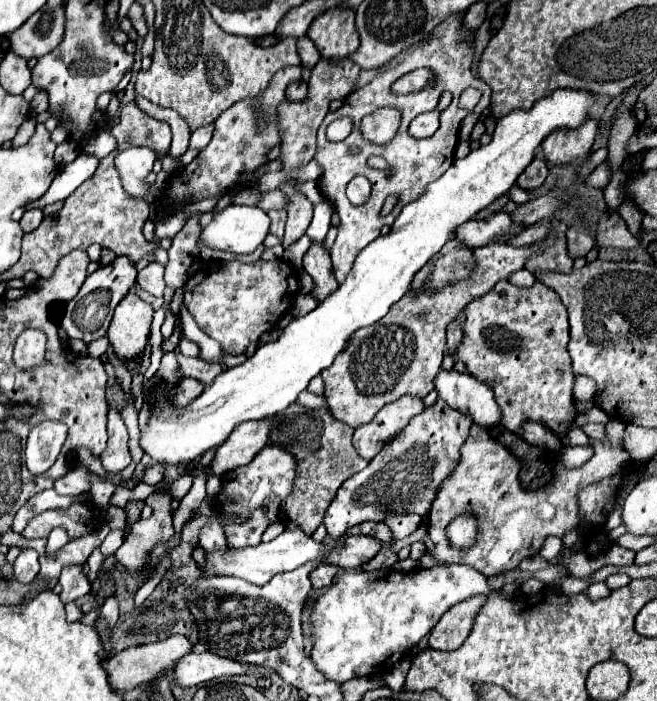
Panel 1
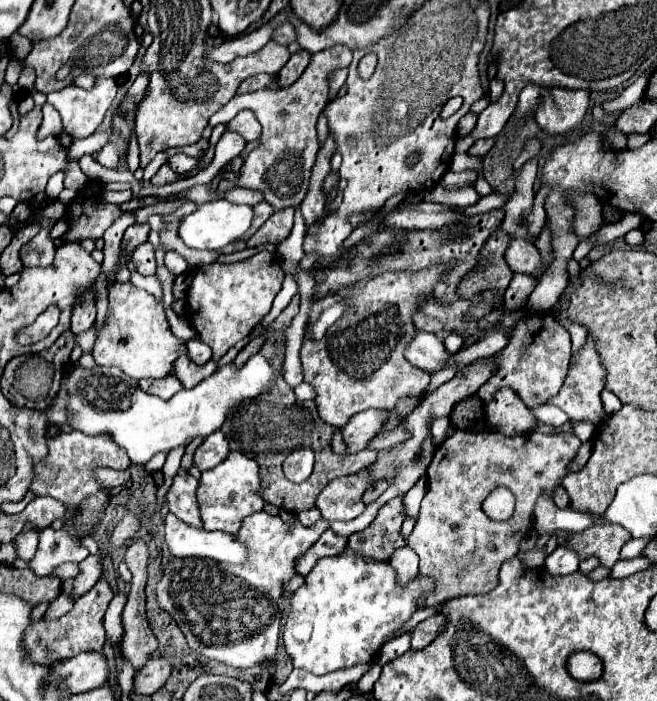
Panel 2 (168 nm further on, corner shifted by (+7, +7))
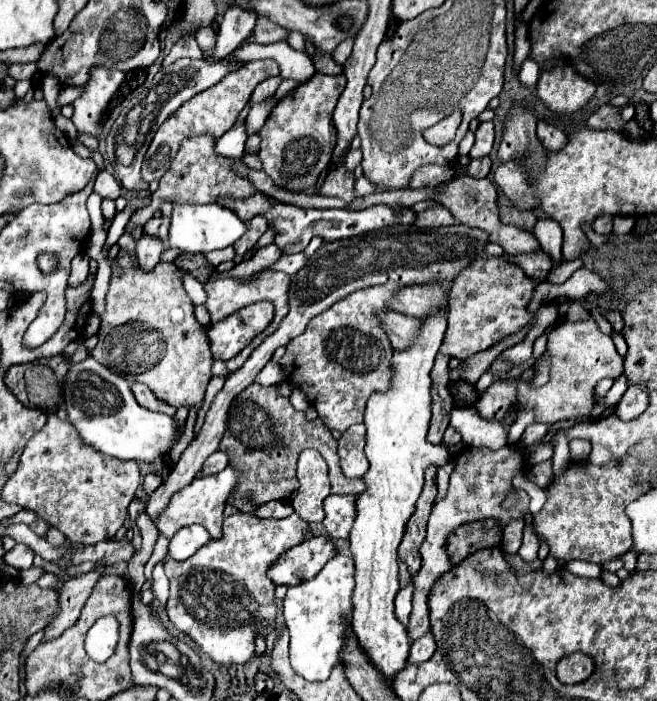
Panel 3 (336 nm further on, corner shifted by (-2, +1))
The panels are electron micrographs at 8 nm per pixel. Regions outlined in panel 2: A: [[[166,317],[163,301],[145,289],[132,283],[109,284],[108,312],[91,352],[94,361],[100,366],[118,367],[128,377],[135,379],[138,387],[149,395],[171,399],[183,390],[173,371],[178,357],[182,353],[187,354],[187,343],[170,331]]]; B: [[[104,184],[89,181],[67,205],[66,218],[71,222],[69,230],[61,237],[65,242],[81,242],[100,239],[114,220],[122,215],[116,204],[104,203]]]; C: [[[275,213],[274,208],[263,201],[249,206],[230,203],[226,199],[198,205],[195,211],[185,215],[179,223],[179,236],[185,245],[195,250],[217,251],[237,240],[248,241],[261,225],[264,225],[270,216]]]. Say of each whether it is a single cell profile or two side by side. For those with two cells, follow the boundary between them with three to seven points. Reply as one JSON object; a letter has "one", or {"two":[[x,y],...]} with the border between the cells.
{"A":{"two":[[172,374],[162,378],[140,378],[136,382]]},"B":"one","C":{"two":[[253,206],[251,223],[241,235],[241,238]]}}

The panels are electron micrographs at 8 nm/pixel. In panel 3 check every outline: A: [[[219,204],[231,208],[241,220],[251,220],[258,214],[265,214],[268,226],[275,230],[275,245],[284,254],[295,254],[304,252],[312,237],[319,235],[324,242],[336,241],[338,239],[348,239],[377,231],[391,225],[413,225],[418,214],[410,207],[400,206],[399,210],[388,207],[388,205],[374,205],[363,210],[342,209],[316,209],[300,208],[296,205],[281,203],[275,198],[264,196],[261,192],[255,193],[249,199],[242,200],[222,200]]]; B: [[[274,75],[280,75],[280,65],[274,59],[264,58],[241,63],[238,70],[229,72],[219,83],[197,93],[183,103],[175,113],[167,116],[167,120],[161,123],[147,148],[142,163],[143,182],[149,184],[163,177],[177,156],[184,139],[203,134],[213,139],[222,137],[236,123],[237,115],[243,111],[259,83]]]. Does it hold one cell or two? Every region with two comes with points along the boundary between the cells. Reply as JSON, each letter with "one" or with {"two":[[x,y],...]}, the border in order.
{"A":"one","B":"one"}

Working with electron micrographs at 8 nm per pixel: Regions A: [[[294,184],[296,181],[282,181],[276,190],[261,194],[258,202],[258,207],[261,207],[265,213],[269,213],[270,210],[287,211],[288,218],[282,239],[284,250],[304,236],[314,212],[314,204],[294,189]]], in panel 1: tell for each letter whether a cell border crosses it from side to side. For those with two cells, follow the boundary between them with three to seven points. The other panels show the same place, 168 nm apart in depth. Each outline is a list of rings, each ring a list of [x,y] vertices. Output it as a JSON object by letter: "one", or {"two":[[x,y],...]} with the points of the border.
{"A":{"two":[[279,187],[289,200],[286,207],[287,210]]}}

